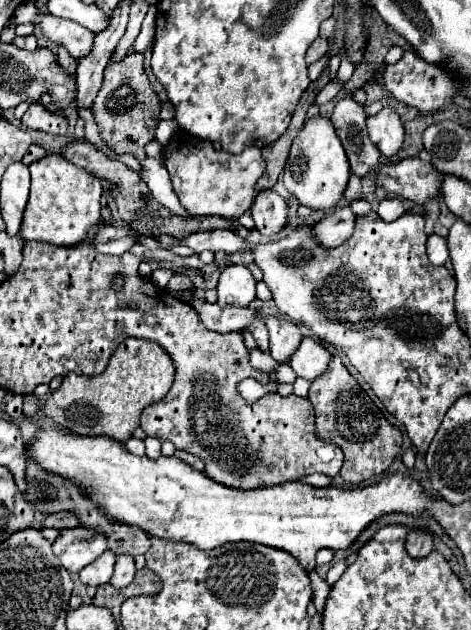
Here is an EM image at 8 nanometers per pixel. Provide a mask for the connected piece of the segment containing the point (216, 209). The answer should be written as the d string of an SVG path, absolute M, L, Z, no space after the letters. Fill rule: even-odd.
M178 131L164 149L164 165L170 173L174 193L190 215L220 215L226 219L240 217L256 197L256 181L264 175L266 163L258 147L248 147L240 155L216 151L212 143Z

